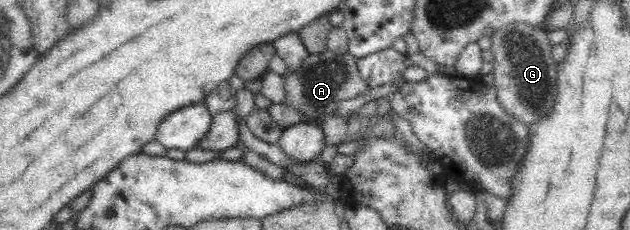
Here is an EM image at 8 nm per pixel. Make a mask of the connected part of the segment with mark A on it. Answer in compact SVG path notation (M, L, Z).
M325 51L309 54L301 67L292 73L289 69L283 73L283 99L282 103L292 107L301 114L301 121L322 125L327 116L339 114L339 105L348 99L359 95L367 95L370 87L363 81L356 64L357 58L348 51L342 54Z

